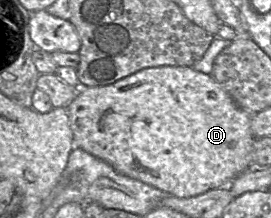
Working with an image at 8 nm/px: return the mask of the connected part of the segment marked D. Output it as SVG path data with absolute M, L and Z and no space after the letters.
M155 66L155 67L148 67L144 68L136 73L133 73L127 77L124 77L110 85L106 86L98 86L98 87L81 87L74 98L74 100L70 103L70 105L67 107L67 114L69 117L69 123L71 130L74 135L74 141L75 141L75 147L79 147L83 149L84 151L92 154L93 156L107 162L109 165L111 165L117 172L120 174L126 175L128 177L140 180L146 184L149 184L153 187L156 187L162 191L168 192L173 196L179 197L179 198L189 198L194 197L197 195L201 195L208 190L211 189L217 189L221 186L227 186L236 176L247 170L248 168L255 168L255 166L252 165L252 146L253 142L255 140L250 123L252 115L245 110L243 110L234 100L233 98L215 81L215 79L211 76L211 74L205 74L202 72L199 72L193 68L193 66Z

